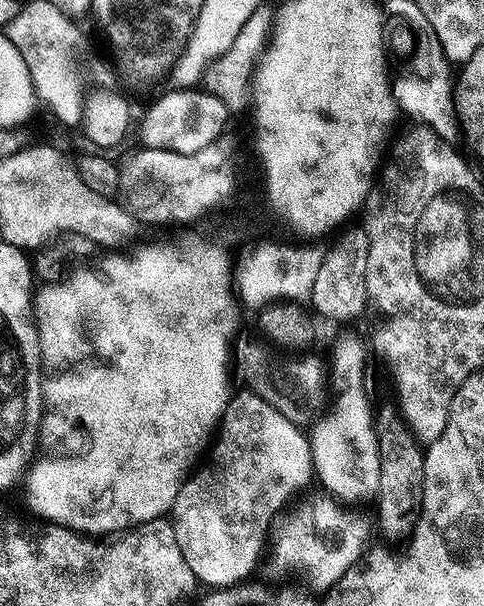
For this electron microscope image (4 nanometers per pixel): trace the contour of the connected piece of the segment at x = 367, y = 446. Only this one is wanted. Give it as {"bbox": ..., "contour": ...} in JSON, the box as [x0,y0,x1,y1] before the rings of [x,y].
{"bbox":[308,337,381,503],"contour":[[[341,337],[334,343],[331,385],[337,388],[337,398],[332,398],[327,412],[321,415],[326,417],[312,422],[308,434],[313,472],[316,480],[321,480],[326,485],[322,486],[342,503],[370,500],[377,492],[381,474],[381,447],[377,444],[375,405],[369,402],[365,390],[365,345],[359,338]]]}

